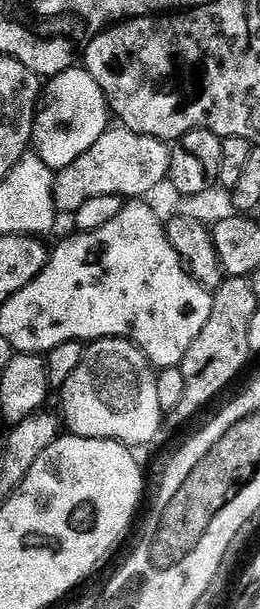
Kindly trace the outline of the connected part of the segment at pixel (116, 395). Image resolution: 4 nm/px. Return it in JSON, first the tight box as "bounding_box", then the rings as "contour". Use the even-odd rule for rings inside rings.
{"bounding_box":[60,336,163,444],"contour":[[[109,336],[105,340],[94,340],[86,347],[79,366],[67,378],[64,388],[60,389],[60,415],[63,424],[74,436],[99,438],[100,440],[117,440],[120,444],[149,444],[161,432],[163,413],[159,406],[157,389],[157,372],[149,359],[129,340]]]}

